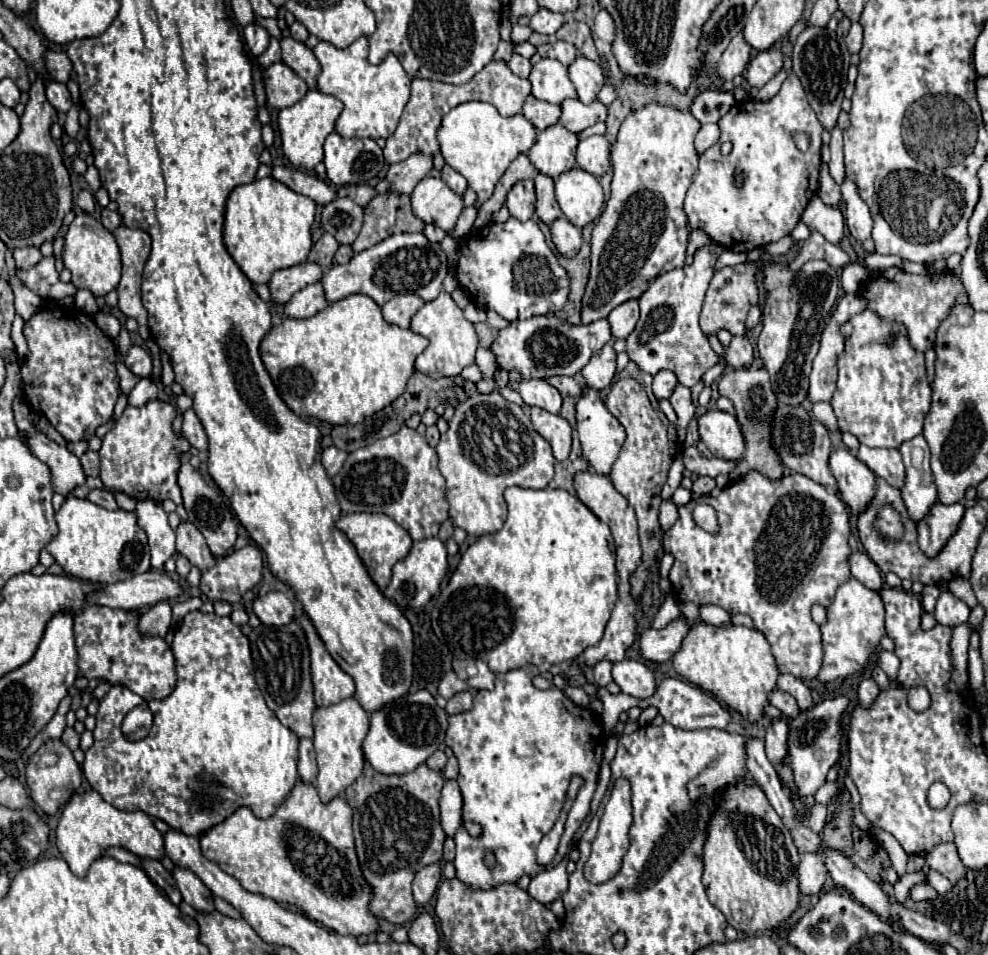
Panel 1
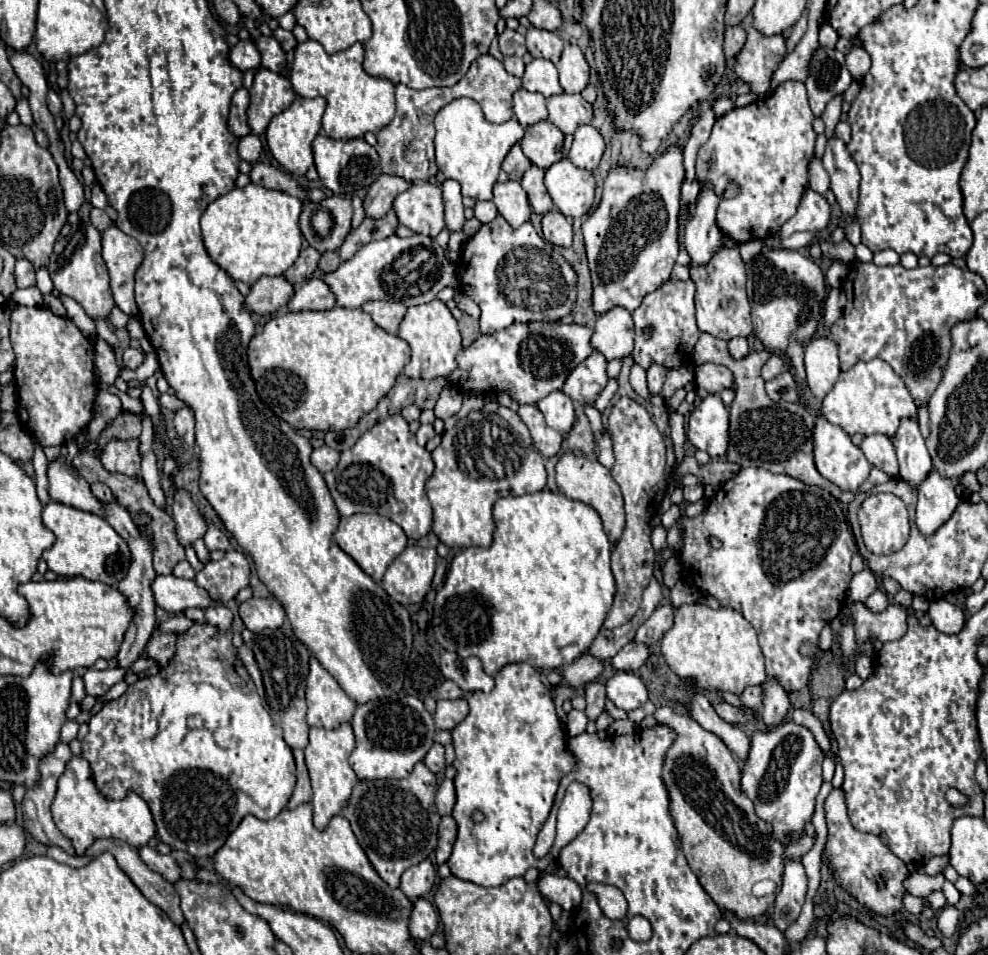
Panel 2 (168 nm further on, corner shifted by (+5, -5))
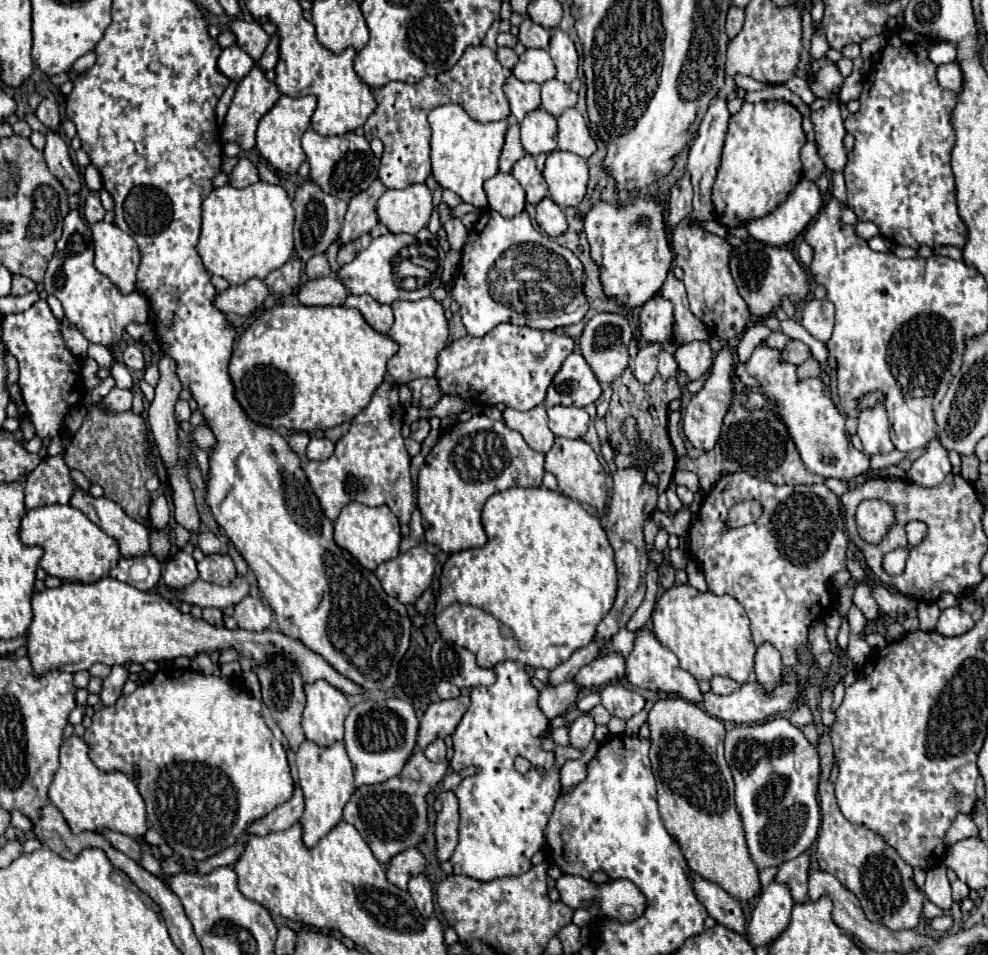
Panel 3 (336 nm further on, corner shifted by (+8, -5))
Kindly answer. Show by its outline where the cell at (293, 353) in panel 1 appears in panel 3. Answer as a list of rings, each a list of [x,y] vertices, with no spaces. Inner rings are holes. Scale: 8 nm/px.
[[[274,306],[268,308],[246,332],[244,336],[238,340],[236,350],[232,352],[232,360],[230,360],[230,378],[236,386],[236,398],[240,402],[240,406],[246,410],[246,414],[260,424],[272,426],[272,428],[286,428],[286,430],[300,430],[300,432],[312,432],[312,430],[328,430],[332,426],[338,426],[342,422],[352,420],[360,410],[364,410],[374,394],[374,390],[384,382],[386,376],[386,362],[398,352],[398,344],[388,338],[386,334],[378,334],[360,314],[360,310],[348,308],[348,306]]]

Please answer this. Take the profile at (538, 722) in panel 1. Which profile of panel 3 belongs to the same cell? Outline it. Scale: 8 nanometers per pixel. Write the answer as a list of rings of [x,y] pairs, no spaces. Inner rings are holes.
[[[504,660],[498,666],[494,666],[494,672],[496,672],[496,682],[492,686],[472,688],[470,708],[466,710],[456,732],[452,734],[454,758],[450,760],[450,766],[454,770],[462,770],[468,766],[478,768],[474,776],[464,778],[456,788],[456,798],[460,804],[460,842],[450,858],[450,864],[454,866],[454,874],[462,874],[480,882],[518,876],[530,870],[532,866],[530,858],[546,844],[542,830],[560,794],[560,768],[556,768],[556,756],[554,752],[542,750],[542,734],[548,730],[550,722],[538,706],[540,692],[532,686],[526,668],[518,662]],[[516,756],[528,758],[534,768],[536,766],[546,768],[548,774],[540,776],[538,772],[526,772],[526,774],[516,772],[514,768]]]

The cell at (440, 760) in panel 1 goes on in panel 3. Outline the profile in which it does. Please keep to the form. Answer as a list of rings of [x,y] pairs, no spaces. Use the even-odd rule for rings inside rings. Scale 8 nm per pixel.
[[[434,740],[430,746],[426,746],[424,750],[424,756],[430,760],[430,762],[442,762],[446,758],[446,746],[444,746],[444,740]]]

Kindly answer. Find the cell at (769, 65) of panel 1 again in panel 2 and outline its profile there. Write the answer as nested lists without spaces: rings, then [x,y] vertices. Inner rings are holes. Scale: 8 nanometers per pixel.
[[[751,14],[745,16],[743,28],[747,32],[747,42],[735,56],[735,74],[751,86],[753,94],[763,94],[769,88],[781,58],[785,58],[785,36],[761,34],[753,28]]]

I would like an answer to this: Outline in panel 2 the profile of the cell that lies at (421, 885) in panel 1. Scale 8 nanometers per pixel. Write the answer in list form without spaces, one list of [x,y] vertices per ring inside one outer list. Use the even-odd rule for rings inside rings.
[[[423,860],[423,862],[411,866],[409,870],[405,870],[405,874],[401,876],[399,888],[407,894],[409,900],[415,902],[417,898],[425,896],[433,888],[435,880],[437,880],[437,874],[435,874],[431,860]]]

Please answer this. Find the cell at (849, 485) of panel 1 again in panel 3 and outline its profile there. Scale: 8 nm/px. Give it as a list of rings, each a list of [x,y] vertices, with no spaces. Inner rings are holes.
[[[758,346],[750,360],[746,362],[746,372],[762,382],[764,394],[774,400],[774,410],[786,422],[790,436],[794,438],[800,458],[806,468],[824,478],[836,478],[850,482],[852,478],[864,474],[870,468],[870,458],[856,450],[844,428],[846,418],[838,412],[834,402],[824,394],[822,382],[818,378],[796,378],[796,366],[786,366],[780,362],[780,350],[770,350]]]

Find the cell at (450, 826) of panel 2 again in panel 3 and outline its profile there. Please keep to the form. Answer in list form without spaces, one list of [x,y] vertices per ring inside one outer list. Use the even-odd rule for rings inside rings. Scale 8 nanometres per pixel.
[[[440,792],[440,798],[442,798],[442,810],[436,816],[434,836],[436,836],[436,858],[444,862],[450,860],[458,844],[460,814],[454,792]]]

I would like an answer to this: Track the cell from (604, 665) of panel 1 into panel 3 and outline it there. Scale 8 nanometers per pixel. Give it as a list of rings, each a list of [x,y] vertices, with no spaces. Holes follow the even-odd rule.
[[[582,714],[570,726],[570,744],[576,748],[586,748],[594,736],[594,718],[590,714]]]

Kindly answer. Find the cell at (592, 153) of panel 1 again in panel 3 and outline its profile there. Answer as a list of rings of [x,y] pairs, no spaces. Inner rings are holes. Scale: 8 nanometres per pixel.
[[[576,108],[558,116],[558,144],[560,150],[568,150],[582,158],[590,158],[596,152],[596,142],[590,136],[588,124]]]

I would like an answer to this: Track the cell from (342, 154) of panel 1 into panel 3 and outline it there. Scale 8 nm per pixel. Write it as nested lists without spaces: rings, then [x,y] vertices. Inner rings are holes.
[[[306,130],[306,134],[302,136],[302,148],[312,166],[310,170],[312,182],[316,182],[326,194],[332,194],[336,198],[350,200],[362,190],[366,190],[370,182],[378,178],[380,160],[372,154],[368,140],[364,136],[356,136],[354,132],[328,138],[328,136],[316,134],[314,130]]]

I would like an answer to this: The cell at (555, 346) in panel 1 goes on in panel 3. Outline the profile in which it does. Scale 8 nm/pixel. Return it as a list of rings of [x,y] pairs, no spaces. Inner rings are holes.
[[[502,324],[484,338],[464,336],[450,342],[438,354],[436,378],[442,394],[458,396],[480,404],[504,402],[508,408],[530,410],[544,404],[546,390],[558,374],[562,362],[576,350],[576,340],[554,330],[534,330],[530,326]]]

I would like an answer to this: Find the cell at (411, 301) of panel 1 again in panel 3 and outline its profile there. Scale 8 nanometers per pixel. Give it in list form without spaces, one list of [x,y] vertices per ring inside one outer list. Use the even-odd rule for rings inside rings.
[[[362,294],[362,296],[348,296],[346,306],[352,306],[352,308],[358,308],[364,316],[364,320],[380,334],[388,334],[392,324],[394,324],[394,314],[392,314],[392,308],[386,306],[386,304],[380,304],[378,300],[374,300],[372,296],[368,294]]]

